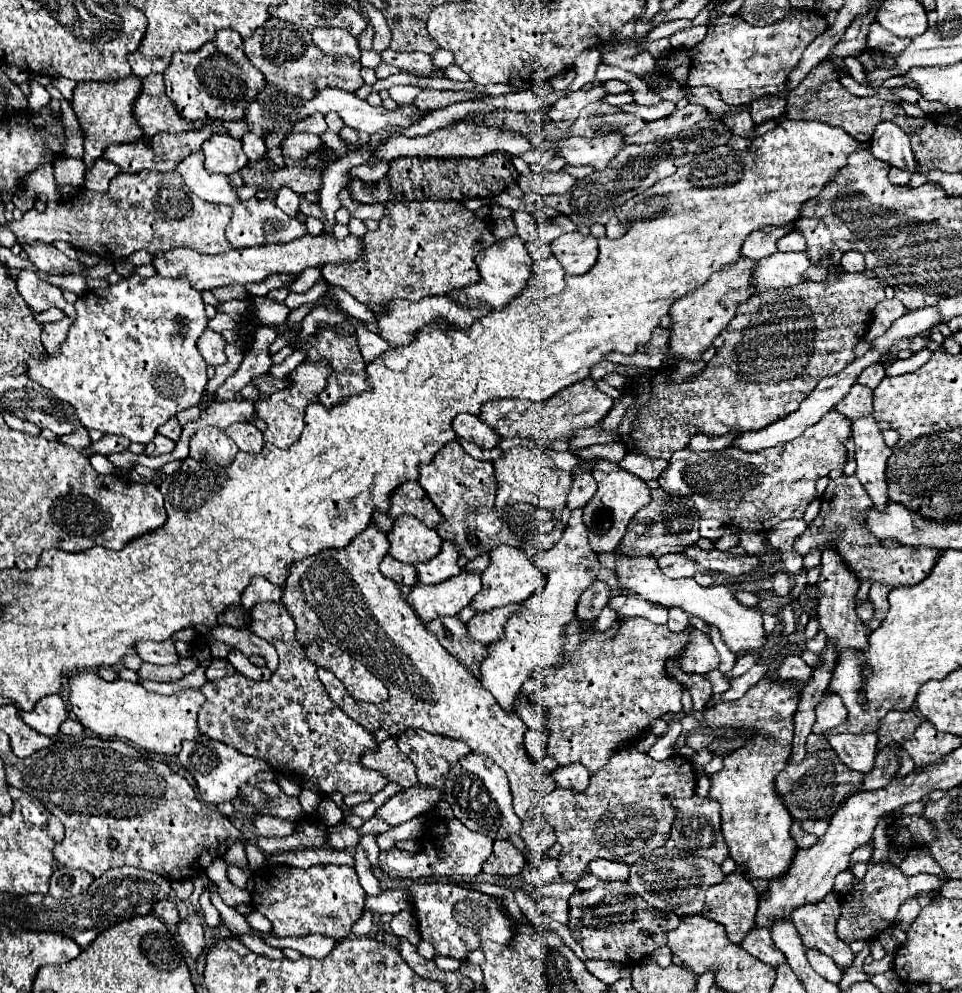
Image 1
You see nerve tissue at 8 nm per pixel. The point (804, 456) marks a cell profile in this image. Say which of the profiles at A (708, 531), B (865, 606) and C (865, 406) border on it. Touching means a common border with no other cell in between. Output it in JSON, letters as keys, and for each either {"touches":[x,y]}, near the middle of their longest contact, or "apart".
{"A":{"touches":[715,519]},"B":"apart","C":{"touches":[843,414]}}

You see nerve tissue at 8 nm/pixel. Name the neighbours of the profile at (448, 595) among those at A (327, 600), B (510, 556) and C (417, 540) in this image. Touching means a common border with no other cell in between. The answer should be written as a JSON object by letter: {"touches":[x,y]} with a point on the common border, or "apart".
{"A":{"touches":[413,609]},"B":{"touches":[480,589]},"C":"apart"}

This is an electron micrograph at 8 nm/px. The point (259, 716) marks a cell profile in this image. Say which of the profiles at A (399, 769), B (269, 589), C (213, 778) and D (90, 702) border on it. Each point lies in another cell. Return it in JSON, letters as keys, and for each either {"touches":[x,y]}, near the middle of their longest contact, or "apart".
{"A":{"touches":[370,769]},"B":{"touches":[265,601]},"C":{"touches":[238,750]},"D":{"touches":[199,710]}}

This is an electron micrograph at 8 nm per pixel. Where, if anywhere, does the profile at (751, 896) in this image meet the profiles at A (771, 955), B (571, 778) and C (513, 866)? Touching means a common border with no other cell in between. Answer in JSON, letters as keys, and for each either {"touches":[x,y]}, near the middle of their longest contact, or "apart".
{"A":{"touches":[746,934]},"B":"apart","C":"apart"}

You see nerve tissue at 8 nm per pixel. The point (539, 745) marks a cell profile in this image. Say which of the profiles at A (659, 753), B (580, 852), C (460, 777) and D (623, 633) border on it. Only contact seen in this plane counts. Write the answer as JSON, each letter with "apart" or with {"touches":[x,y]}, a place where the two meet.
{"A":"apart","B":"apart","C":"apart","D":{"touches":[547,740]}}

